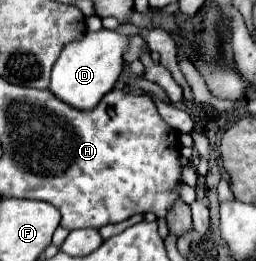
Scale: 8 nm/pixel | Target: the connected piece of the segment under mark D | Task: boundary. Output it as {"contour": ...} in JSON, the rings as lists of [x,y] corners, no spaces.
{"contour":[[[101,29],[97,33],[87,33],[81,41],[65,45],[57,63],[51,71],[49,91],[63,103],[79,109],[91,111],[109,93],[123,69],[123,53],[127,49],[127,37],[109,29]]]}

